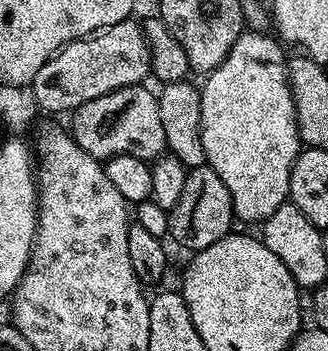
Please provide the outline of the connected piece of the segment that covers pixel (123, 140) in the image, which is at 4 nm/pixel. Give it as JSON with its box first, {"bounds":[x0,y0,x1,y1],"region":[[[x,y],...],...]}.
{"bounds":[68,84,167,162],"region":[[[145,84],[129,85],[123,89],[112,91],[108,95],[100,95],[100,99],[92,99],[84,103],[80,108],[73,110],[69,118],[68,132],[74,141],[88,155],[92,155],[97,161],[106,162],[108,158],[116,155],[136,155],[136,159],[144,159],[153,162],[167,152],[166,140],[164,139],[164,126],[160,119],[160,107],[155,90],[146,89]]]}

